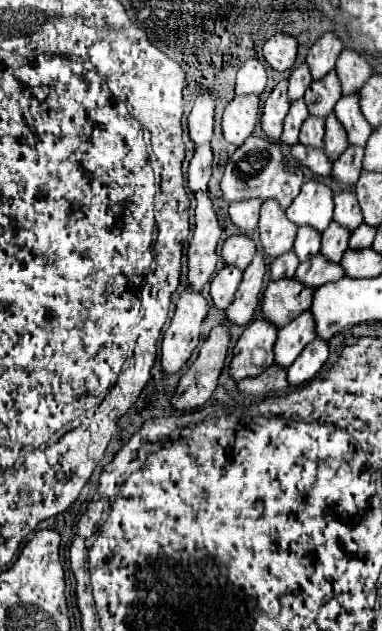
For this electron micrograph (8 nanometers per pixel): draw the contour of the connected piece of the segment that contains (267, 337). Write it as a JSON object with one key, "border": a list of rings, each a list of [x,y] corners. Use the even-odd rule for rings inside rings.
{"border":[[[258,317],[250,323],[234,347],[234,357],[230,365],[230,375],[234,381],[244,377],[256,377],[274,361],[274,343],[278,327],[268,323],[268,319]]]}

